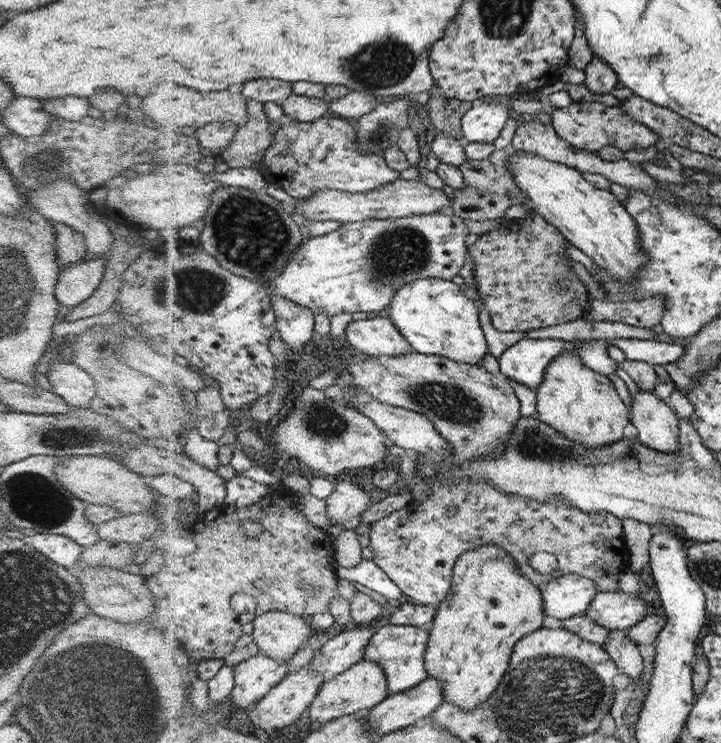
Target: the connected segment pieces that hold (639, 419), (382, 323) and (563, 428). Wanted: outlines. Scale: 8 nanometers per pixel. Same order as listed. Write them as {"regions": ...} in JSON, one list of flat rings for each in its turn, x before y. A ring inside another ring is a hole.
{"regions":[[[639,391,632,397,630,407,632,426,635,428,637,438,646,446,654,447,656,450,666,451,667,453,679,453,679,418,676,417,674,408,664,402,654,391]],[[371,315,368,319,352,321,347,340,358,352,372,357,398,357,414,352,412,343,390,317]],[[575,348,559,354,548,364,543,381,536,389,536,416,564,438,582,443,589,449,624,439,622,434,628,424,628,406,624,406,606,375,585,365]]]}

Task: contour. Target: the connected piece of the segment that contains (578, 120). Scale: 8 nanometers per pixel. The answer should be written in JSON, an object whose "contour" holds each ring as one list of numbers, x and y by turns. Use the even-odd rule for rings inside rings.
{"contour":[[573,101,569,106,557,108,551,118,551,125,557,135,584,151,597,152,604,146,616,146,623,152,631,152,654,145,659,137,651,128,628,116,621,106,610,107,598,102]]}

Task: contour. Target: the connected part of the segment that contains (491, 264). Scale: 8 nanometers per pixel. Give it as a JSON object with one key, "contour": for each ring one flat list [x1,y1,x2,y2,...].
{"contour":[[532,206,530,209,531,211,521,219,514,221,513,226,489,231,480,236,469,248,470,256,474,260,472,274,486,310,486,322,500,332,525,332,567,323,581,318,585,306,590,302,582,280,572,272,572,268,564,260,560,260,563,255,571,258,565,245,567,242,565,236,558,232,558,228,542,219]]}

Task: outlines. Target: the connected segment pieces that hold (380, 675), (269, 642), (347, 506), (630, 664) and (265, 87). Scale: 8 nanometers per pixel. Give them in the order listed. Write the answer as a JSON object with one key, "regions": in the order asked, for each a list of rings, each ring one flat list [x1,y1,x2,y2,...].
{"regions":[[[363,659,348,672,325,683,305,718,308,718,308,722,319,721,325,725,340,717,354,716,354,714,361,716,385,702,390,697,390,691,386,670,378,662]],[[273,610,262,614,254,620,253,624,255,631,252,635,259,647,259,653,268,654,270,658,274,658,280,663,289,663,300,652,300,648,308,644,309,639,315,632,308,617,283,610]],[[339,481,337,489,327,499,326,513,335,524,354,520,367,511,372,496,352,481]],[[610,631,603,649,610,655,610,660,618,664,618,668,622,670,622,676,639,681,641,675,644,674,643,658,636,644,626,636,626,631]],[[261,78,248,81,242,91,249,99,260,102,281,103,295,94,292,82,276,78]]]}

